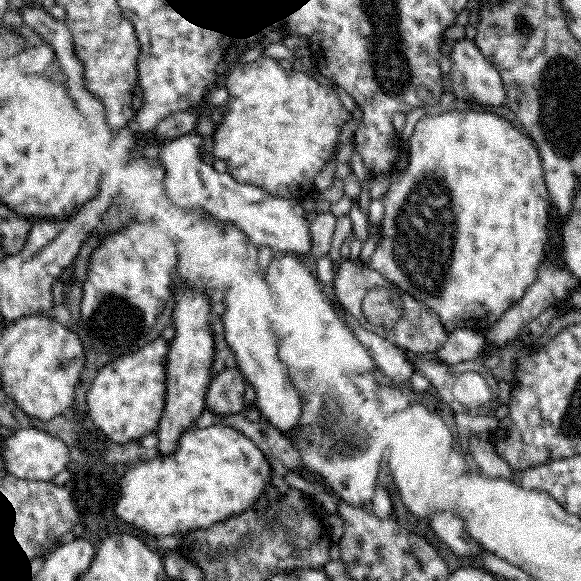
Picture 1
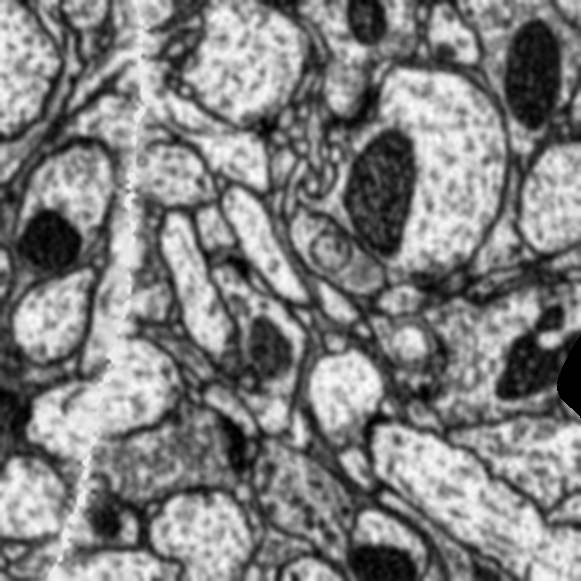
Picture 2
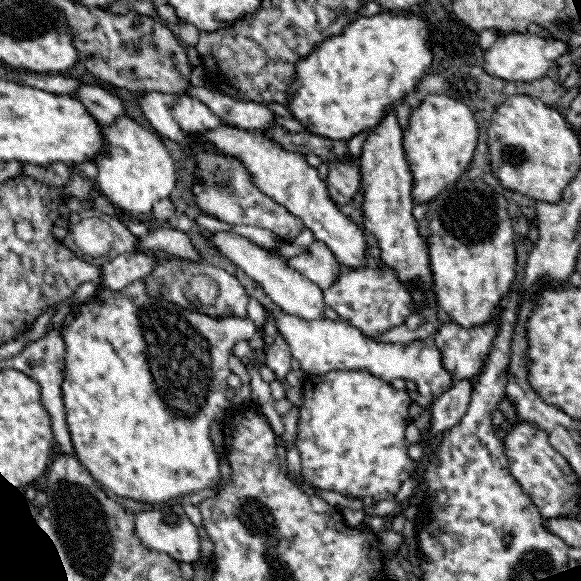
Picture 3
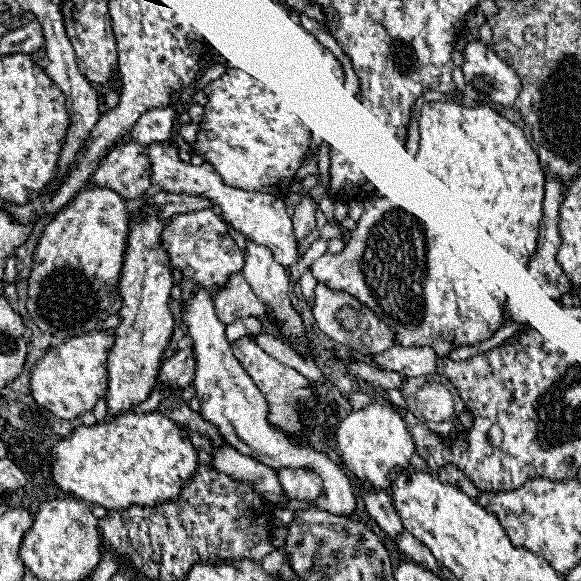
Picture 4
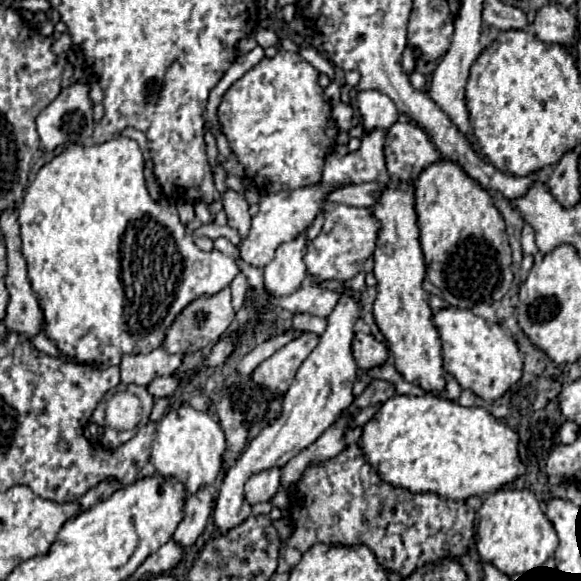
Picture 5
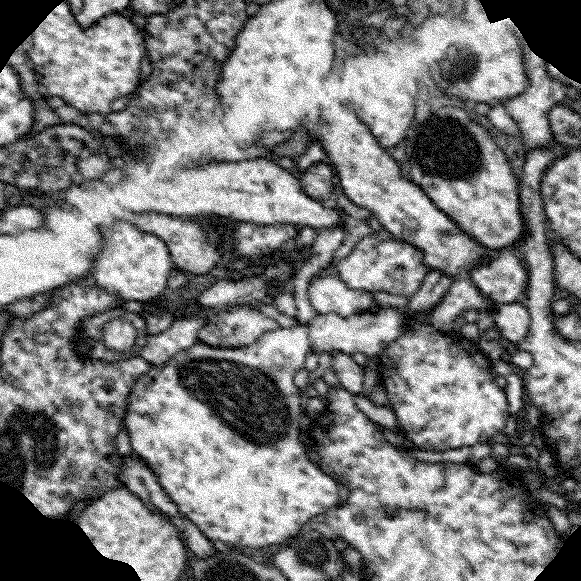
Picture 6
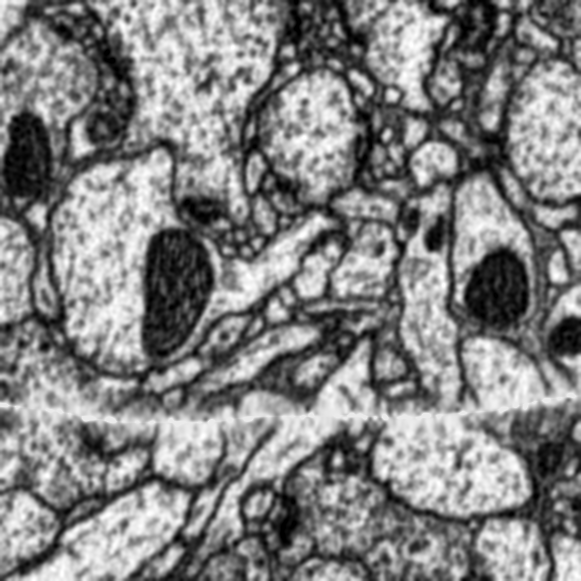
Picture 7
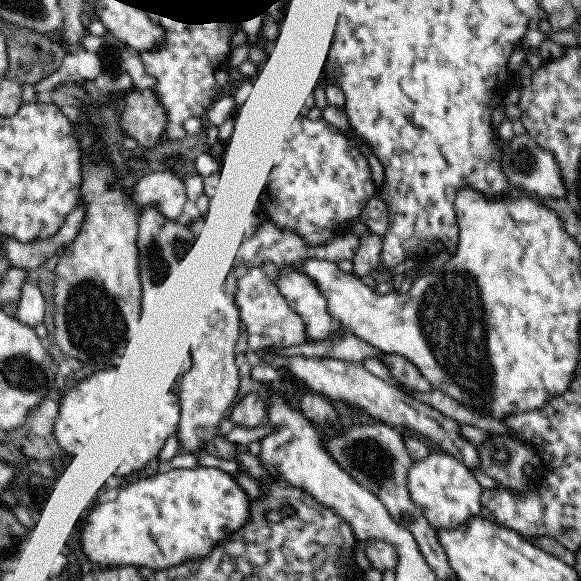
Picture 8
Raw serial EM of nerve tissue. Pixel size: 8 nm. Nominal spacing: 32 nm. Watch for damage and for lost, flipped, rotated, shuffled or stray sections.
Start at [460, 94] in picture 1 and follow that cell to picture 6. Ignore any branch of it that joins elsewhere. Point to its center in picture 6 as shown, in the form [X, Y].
[312, 557]

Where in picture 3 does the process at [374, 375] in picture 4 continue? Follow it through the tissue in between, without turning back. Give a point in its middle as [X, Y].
[173, 242]

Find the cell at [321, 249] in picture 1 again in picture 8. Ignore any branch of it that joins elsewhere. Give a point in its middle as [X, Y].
[365, 261]

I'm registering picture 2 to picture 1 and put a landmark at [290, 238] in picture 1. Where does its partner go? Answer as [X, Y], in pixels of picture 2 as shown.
[246, 171]

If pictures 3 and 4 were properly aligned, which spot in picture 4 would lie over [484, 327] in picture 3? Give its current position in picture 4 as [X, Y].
[94, 188]

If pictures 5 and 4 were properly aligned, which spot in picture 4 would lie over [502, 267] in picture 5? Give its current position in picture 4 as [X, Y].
[38, 298]

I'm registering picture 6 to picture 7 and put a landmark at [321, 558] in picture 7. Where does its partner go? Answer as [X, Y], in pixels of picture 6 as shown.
[128, 102]

